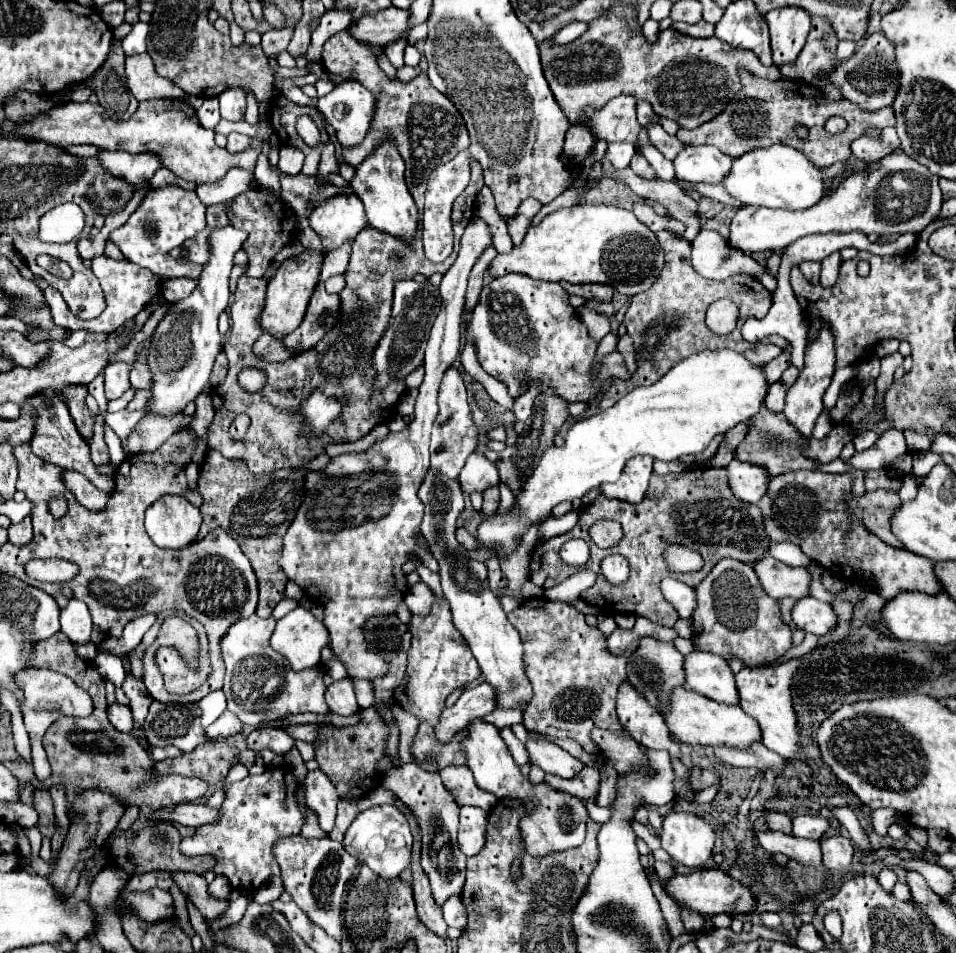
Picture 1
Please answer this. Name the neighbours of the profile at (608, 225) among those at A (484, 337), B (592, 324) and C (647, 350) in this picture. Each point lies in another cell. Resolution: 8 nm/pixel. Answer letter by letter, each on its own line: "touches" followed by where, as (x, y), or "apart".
A: touches (529, 276)
B: apart
C: touches (661, 271)

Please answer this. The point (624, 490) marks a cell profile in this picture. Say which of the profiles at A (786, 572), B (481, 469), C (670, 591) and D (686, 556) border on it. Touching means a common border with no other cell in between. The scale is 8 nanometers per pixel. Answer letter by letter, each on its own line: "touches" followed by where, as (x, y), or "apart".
A: apart
B: apart
C: apart
D: apart

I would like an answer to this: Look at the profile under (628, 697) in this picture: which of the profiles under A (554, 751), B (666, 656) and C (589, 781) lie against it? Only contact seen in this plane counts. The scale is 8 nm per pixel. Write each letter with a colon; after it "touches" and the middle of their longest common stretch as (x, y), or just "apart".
A: apart
B: touches (641, 693)
C: apart

